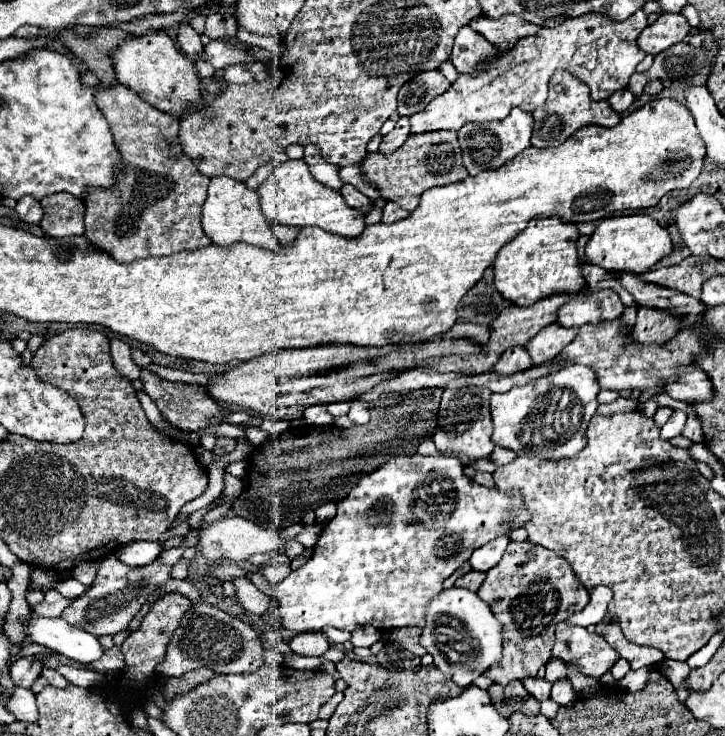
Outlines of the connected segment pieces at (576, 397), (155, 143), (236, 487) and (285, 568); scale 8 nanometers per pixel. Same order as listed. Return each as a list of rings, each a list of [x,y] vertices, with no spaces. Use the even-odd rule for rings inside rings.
[[[568,365],[552,375],[530,381],[524,387],[512,387],[508,393],[492,393],[492,443],[498,447],[512,449],[518,457],[574,457],[584,445],[584,431],[588,427],[588,421],[596,413],[598,391],[600,387],[592,367]]]
[[[98,83],[94,87],[94,99],[98,109],[110,123],[110,129],[114,133],[114,145],[122,157],[122,167],[112,187],[90,187],[84,193],[86,237],[92,241],[92,245],[110,253],[120,263],[132,263],[144,257],[172,255],[184,249],[198,249],[210,245],[212,241],[206,237],[200,225],[200,209],[206,201],[210,179],[206,179],[184,155],[178,141],[178,119],[154,109],[152,105],[146,105],[134,91],[126,89],[126,85],[122,83],[112,83],[110,87]]]
[[[226,473],[226,475],[224,475],[224,483],[226,483],[226,487],[224,487],[224,491],[222,491],[222,495],[220,495],[220,501],[212,503],[212,505],[210,505],[210,509],[216,509],[216,507],[224,505],[226,501],[234,499],[236,495],[240,495],[240,491],[242,491],[242,479]]]
[[[276,563],[276,565],[272,565],[272,567],[268,567],[266,571],[264,571],[264,575],[266,575],[266,579],[270,581],[270,583],[280,583],[280,581],[284,581],[286,577],[288,577],[288,573],[290,573],[290,565],[288,563]]]

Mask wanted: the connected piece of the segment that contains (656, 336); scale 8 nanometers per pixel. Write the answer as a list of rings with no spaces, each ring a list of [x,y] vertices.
[[[638,307],[636,325],[632,329],[632,339],[644,345],[650,343],[666,343],[678,331],[678,317],[670,317],[670,313],[662,313],[662,309],[646,309]]]

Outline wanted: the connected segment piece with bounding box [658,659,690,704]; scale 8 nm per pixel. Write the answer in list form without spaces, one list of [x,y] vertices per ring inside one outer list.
[[[666,659],[666,661],[660,663],[658,667],[660,667],[660,669],[666,673],[666,677],[672,681],[672,685],[674,685],[674,689],[676,689],[676,693],[678,693],[679,701],[685,704],[686,695],[689,695],[688,691],[686,691],[686,677],[688,677],[688,673],[690,673],[688,663]]]

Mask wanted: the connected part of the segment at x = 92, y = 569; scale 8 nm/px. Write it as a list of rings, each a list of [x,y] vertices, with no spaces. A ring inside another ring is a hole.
[[[84,561],[84,563],[76,565],[72,569],[72,573],[74,573],[74,579],[78,579],[82,585],[88,587],[88,585],[92,585],[92,581],[96,577],[96,563],[94,561]]]

